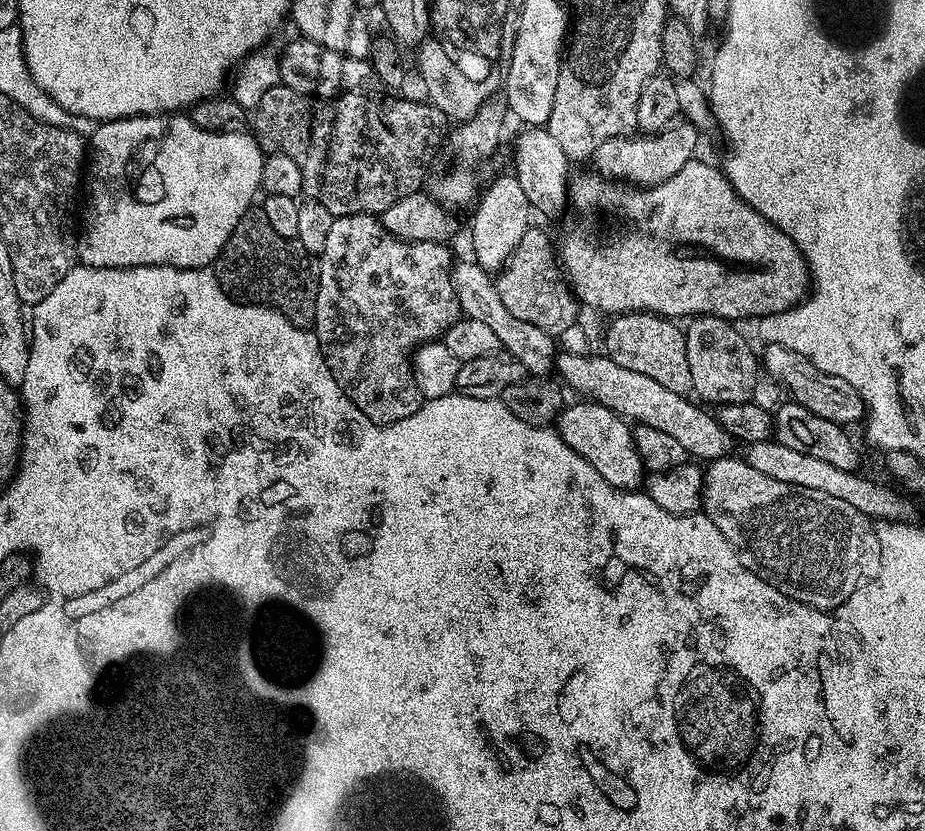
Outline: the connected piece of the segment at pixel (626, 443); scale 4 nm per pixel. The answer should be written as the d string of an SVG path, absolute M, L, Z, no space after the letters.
M581 399L576 403L580 404L569 403L554 421L562 442L586 458L586 462L590 462L590 466L594 466L594 470L598 470L598 474L610 482L610 486L625 490L639 489L645 483L646 469L644 459L638 454L638 446L634 446L633 425L617 412L593 400Z

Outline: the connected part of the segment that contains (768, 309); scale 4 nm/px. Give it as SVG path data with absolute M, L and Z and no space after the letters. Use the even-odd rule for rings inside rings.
M693 158L682 166L682 170L673 176L667 176L661 184L651 186L633 186L627 182L617 182L612 178L605 178L595 170L580 172L570 180L570 208L576 211L577 220L573 222L572 229L558 240L558 260L562 265L563 275L566 277L573 296L581 305L588 308L597 308L607 314L623 314L625 312L655 312L657 316L669 318L695 318L698 316L721 316L729 322L741 322L747 316L755 318L771 318L779 312L788 312L795 304L805 299L810 292L810 277L808 275L808 260L798 246L789 236L782 234L773 224L769 224L758 210L750 207L742 197L734 190L734 186L728 181L727 176L719 167L707 164L701 158ZM604 215L604 240L599 236L600 220L596 216Z

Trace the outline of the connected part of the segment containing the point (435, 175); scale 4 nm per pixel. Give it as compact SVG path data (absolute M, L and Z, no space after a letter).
M484 103L471 120L457 123L447 133L446 147L437 151L430 165L426 177L427 195L449 209L455 210L454 208L460 208L468 203L471 205L477 199L476 179L480 176L480 167L483 166L484 160L495 154L496 147L500 144L500 131L504 128L506 108L503 103L492 103Z

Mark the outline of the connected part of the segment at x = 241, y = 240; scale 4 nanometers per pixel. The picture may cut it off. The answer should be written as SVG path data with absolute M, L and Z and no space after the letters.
M253 206L238 218L238 226L234 226L234 234L226 238L226 246L222 246L220 256L214 265L216 281L222 286L225 297L241 304L258 304L261 309L281 312L293 328L311 329L316 322L318 310L318 282L320 266L317 257L307 252L296 239L282 238L270 226L263 207Z

